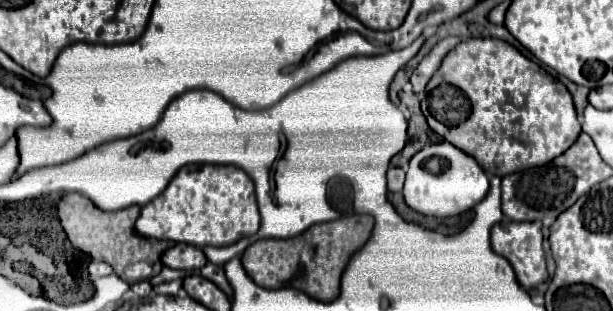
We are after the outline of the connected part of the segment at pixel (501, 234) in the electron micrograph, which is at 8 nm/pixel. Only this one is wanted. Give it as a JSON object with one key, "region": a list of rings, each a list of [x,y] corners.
{"region":[[[502,220],[492,226],[490,230],[492,236],[492,250],[500,256],[504,256],[518,278],[518,284],[524,290],[530,290],[532,286],[544,282],[548,278],[546,272],[546,260],[544,260],[544,250],[542,250],[542,224],[540,222],[512,222],[512,220]]]}

